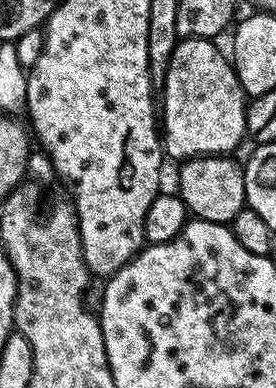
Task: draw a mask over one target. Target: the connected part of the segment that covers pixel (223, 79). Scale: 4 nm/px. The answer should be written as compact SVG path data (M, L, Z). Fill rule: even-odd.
M188 37L179 40L178 45L172 51L172 59L168 63L168 71L166 72L166 79L161 86L162 89L162 101L160 97L160 133L164 138L164 153L167 158L175 157L175 162L181 163L189 161L192 157L220 157L223 155L233 154L234 148L237 147L241 141L244 141L246 137L246 107L248 104L248 98L246 92L240 87L240 79L236 75L231 58L226 57L217 49L213 40L205 37Z

